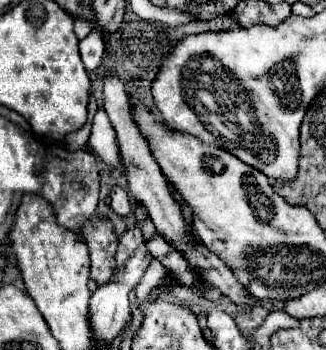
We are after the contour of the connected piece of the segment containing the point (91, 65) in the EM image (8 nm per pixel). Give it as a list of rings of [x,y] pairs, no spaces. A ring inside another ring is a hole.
[[[91,31],[79,43],[79,51],[81,51],[81,59],[83,59],[83,65],[85,65],[87,73],[95,73],[103,55],[105,55],[105,43],[103,43],[101,35],[97,31]]]

